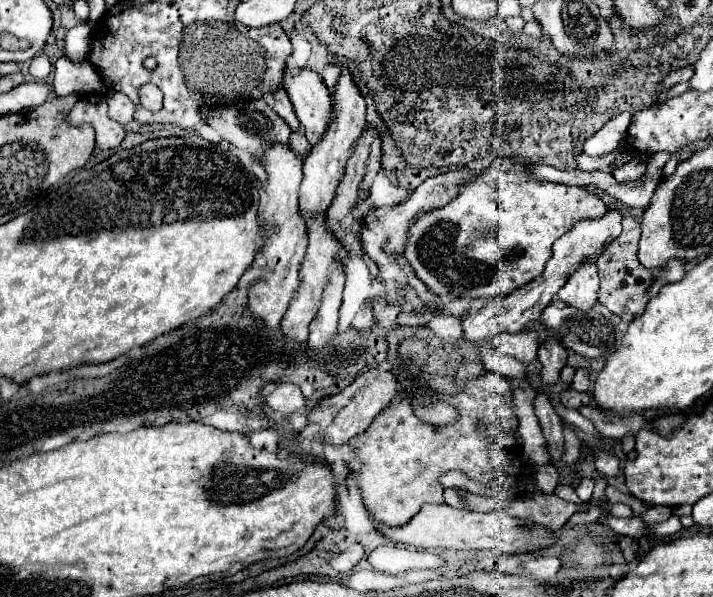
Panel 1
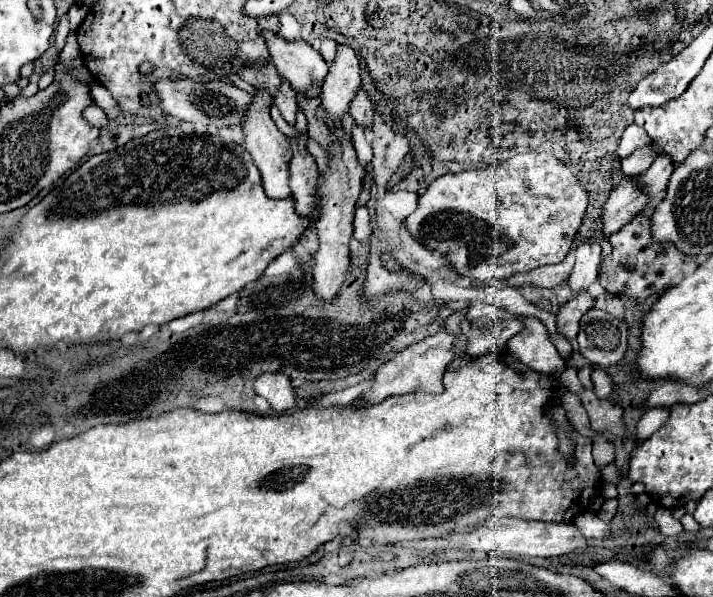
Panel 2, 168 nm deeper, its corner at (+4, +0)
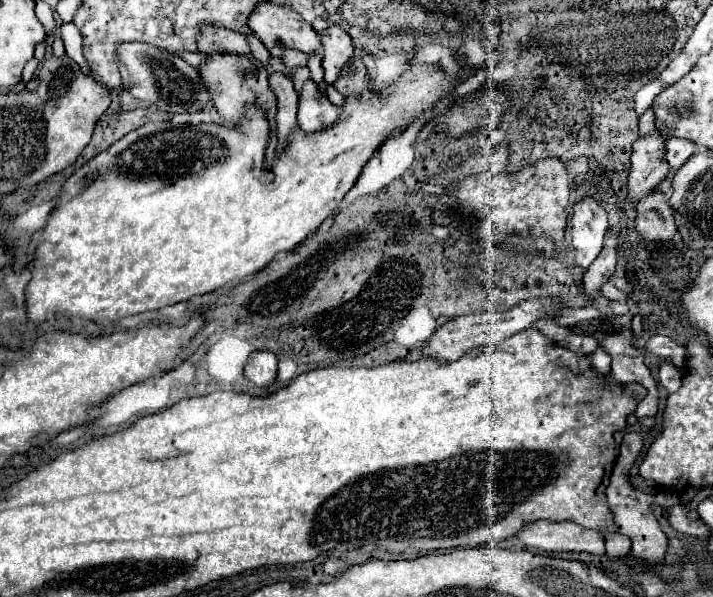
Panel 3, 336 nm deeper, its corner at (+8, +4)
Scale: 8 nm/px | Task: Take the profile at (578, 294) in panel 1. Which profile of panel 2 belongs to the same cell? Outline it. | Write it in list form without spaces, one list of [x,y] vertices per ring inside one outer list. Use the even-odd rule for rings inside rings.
[[[583,243],[577,247],[577,261],[573,267],[573,273],[567,279],[567,285],[571,291],[579,293],[583,289],[589,289],[589,285],[599,275],[599,261],[601,261],[601,247],[597,243]]]

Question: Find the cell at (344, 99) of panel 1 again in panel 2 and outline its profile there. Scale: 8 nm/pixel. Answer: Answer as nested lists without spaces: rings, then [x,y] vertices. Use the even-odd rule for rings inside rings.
[[[339,45],[337,57],[321,87],[321,107],[331,121],[341,121],[349,111],[349,103],[361,89],[361,67],[351,47]]]

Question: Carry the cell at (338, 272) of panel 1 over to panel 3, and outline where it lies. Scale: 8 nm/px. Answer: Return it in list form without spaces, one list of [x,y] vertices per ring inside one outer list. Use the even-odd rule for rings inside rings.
[[[307,79],[299,93],[299,113],[297,123],[305,133],[315,133],[331,127],[339,117],[339,107],[335,107],[319,87]]]

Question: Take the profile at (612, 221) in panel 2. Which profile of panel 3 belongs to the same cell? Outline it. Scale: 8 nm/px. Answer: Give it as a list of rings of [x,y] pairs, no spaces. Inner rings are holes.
[[[655,131],[655,135],[641,137],[633,145],[631,171],[629,171],[629,199],[637,203],[643,195],[653,191],[669,173],[669,163],[665,159],[667,135]]]

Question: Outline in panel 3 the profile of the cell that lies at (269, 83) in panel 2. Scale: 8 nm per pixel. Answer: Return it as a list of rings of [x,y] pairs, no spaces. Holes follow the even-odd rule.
[[[203,25],[203,31],[197,37],[197,49],[201,53],[249,53],[249,45],[241,33],[217,25]]]

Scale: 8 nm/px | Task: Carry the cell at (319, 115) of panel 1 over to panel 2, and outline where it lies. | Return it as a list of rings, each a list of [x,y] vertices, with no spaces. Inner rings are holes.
[[[265,31],[263,37],[267,41],[267,49],[273,65],[277,67],[279,75],[289,81],[291,89],[297,95],[307,97],[311,87],[323,83],[329,65],[311,45],[289,43],[269,31]]]

